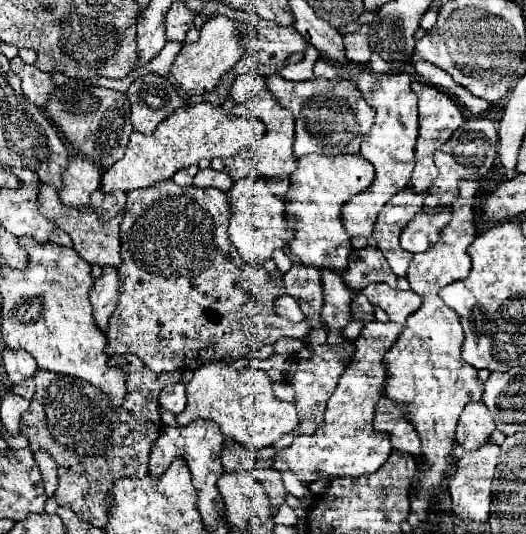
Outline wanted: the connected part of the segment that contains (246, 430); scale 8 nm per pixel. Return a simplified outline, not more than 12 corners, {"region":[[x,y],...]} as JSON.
{"region":[[222,361],[186,385],[180,427],[196,419],[252,451],[300,423],[270,377]]}

